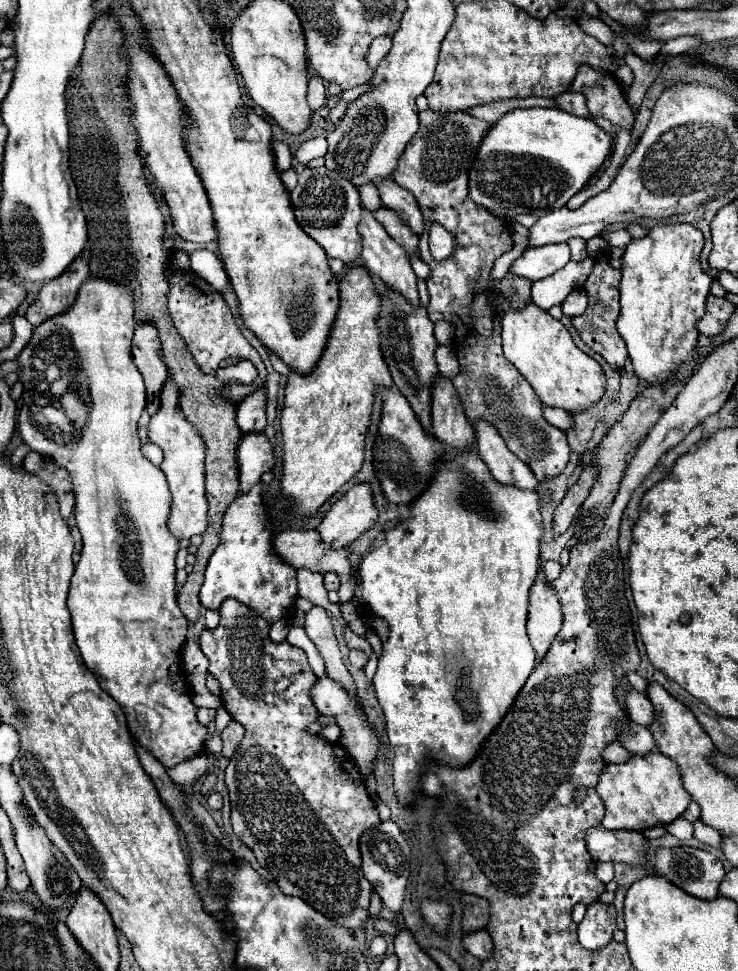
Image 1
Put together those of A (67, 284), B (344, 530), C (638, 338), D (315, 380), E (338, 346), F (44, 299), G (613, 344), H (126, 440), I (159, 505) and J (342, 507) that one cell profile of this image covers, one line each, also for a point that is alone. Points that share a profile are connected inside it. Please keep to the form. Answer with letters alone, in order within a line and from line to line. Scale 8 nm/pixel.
A F
B J
C
D E
G
H I

